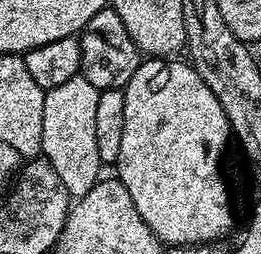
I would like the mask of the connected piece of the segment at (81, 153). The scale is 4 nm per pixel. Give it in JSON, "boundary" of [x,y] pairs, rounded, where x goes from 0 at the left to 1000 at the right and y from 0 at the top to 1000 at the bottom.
{"boundary":[[[318,299],[276,303],[211,346],[176,354],[165,413],[161,614],[195,642],[268,780],[307,783],[387,705],[395,654],[368,559],[368,433],[383,354]]]}

